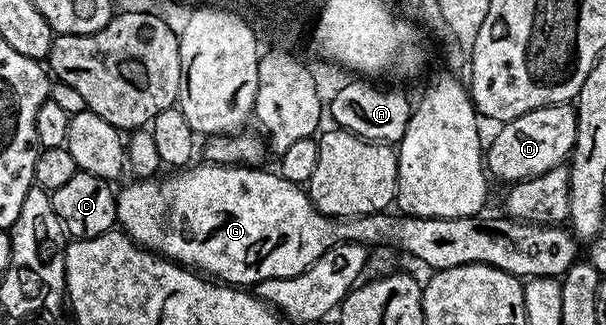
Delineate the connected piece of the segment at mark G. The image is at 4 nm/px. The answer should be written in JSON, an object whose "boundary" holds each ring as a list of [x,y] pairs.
{"boundary":[[[201,162],[198,168],[186,167],[173,174],[170,180],[160,178],[134,179],[117,192],[117,224],[134,244],[157,253],[190,270],[208,274],[229,286],[256,286],[271,278],[291,278],[316,262],[327,250],[337,244],[390,244],[410,252],[422,260],[429,270],[486,264],[495,266],[518,278],[551,276],[560,278],[579,259],[578,237],[568,227],[555,224],[525,224],[510,220],[504,214],[469,217],[417,217],[402,214],[389,216],[388,211],[370,216],[325,216],[309,200],[304,187],[287,182],[276,171],[264,172],[261,166],[238,166]]]}

